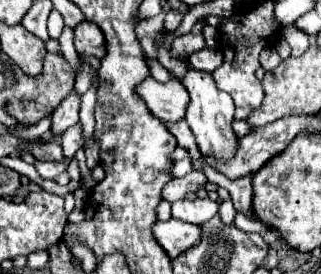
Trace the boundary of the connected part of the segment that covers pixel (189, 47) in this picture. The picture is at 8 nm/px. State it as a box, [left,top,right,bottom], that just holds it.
[173,22,205,56]

